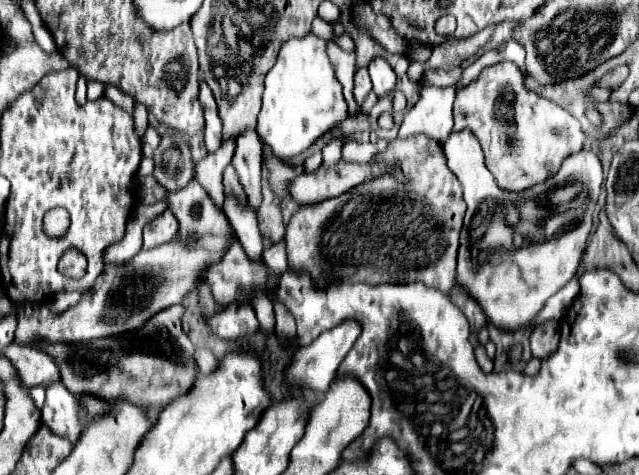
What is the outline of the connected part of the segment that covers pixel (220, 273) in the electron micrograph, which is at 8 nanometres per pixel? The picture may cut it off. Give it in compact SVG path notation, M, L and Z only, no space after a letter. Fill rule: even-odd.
M236 240L226 256L206 270L206 284L212 288L214 300L222 306L228 306L230 302L248 302L254 284L268 294L266 274L264 262L250 264L240 242Z

